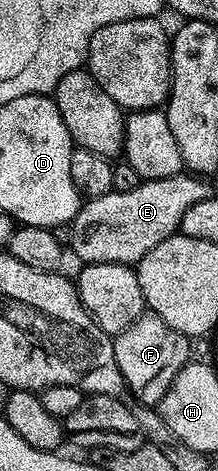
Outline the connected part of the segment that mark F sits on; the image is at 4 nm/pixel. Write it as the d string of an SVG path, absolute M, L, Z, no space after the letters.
M143 314L134 324L127 326L127 330L116 333L113 336L115 362L119 366L119 374L123 374L125 379L128 395L130 397L133 395L138 400L136 403L141 406L160 405L167 390L171 390L171 382L175 382L179 370L183 370L183 366L190 363L189 344L191 344L190 337L179 334L179 330L171 330L171 326L163 322L163 318L152 314Z

